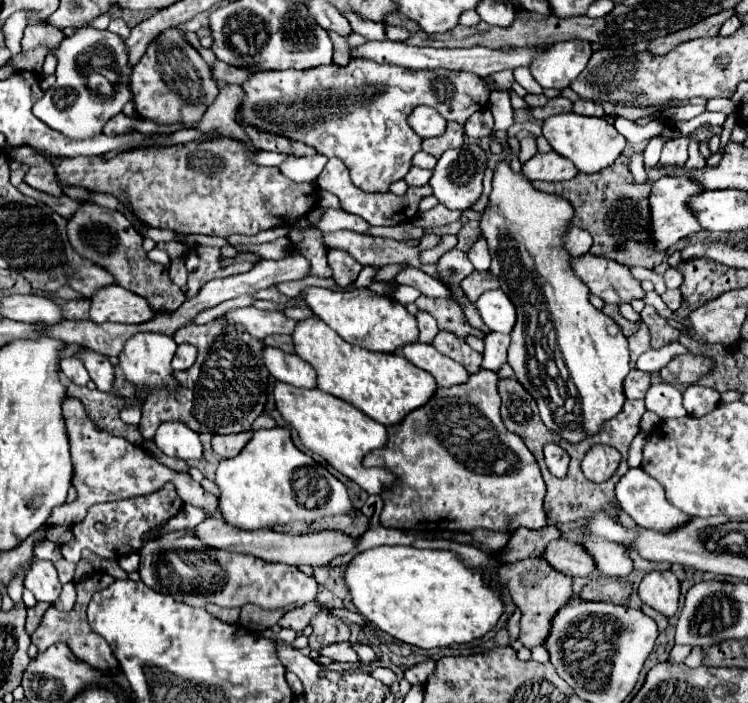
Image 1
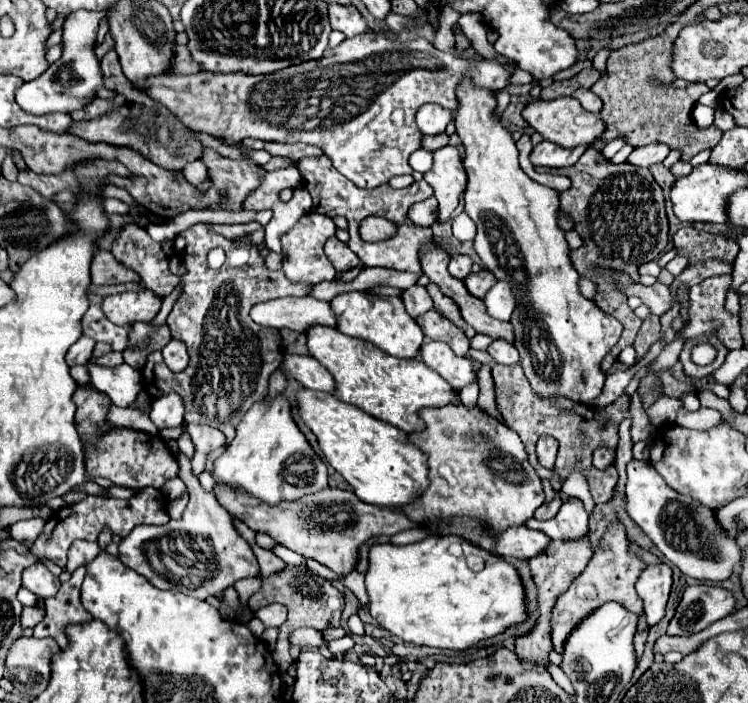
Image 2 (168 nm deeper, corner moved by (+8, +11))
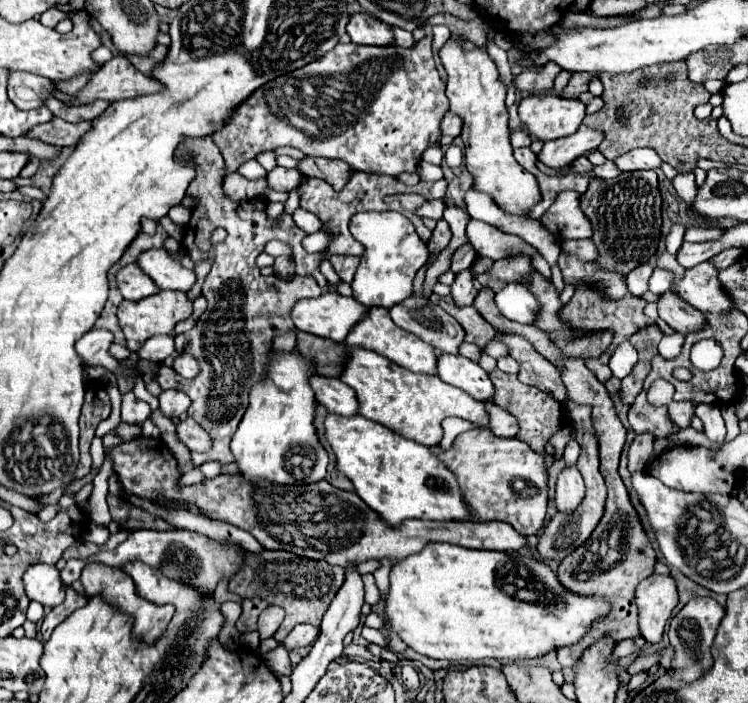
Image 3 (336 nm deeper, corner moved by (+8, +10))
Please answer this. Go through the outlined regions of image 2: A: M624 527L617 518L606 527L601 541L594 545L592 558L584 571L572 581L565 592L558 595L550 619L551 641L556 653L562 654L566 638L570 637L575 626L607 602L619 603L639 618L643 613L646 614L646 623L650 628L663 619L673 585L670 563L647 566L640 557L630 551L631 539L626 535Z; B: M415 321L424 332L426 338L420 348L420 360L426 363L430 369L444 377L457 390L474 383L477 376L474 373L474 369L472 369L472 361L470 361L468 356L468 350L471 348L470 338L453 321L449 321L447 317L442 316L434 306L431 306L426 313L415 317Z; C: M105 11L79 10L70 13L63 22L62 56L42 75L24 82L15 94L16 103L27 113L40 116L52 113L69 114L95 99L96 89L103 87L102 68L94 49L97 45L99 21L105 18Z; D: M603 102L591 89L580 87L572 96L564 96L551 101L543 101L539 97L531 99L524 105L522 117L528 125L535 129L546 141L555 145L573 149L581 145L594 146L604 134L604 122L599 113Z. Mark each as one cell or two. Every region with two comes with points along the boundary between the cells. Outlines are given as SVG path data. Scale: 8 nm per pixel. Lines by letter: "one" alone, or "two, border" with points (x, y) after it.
A: two, border (646, 565), (636, 578), (634, 584), (635, 592), (642, 601), (643, 612)
B: two, border (426, 339), (445, 342), (459, 356), (467, 356)
C: one
D: two, border (572, 96), (587, 110), (598, 112)

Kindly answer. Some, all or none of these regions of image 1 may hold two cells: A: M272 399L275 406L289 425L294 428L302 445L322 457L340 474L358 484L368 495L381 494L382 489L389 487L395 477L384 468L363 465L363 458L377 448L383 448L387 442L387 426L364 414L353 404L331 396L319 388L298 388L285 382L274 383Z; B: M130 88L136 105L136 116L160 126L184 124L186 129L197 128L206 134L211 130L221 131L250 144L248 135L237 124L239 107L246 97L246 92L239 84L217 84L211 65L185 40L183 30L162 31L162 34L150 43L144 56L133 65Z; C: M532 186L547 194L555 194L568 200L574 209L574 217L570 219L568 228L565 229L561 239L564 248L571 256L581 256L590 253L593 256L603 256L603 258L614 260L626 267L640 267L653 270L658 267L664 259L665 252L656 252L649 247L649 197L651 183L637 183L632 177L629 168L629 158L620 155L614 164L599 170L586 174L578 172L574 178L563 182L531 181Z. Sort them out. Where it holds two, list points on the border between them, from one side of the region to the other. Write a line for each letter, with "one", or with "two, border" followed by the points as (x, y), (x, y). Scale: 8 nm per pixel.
A: one
B: two, border (219, 85), (217, 97), (195, 125), (196, 127)
C: two, border (569, 225), (582, 227), (589, 234), (591, 238), (589, 252)

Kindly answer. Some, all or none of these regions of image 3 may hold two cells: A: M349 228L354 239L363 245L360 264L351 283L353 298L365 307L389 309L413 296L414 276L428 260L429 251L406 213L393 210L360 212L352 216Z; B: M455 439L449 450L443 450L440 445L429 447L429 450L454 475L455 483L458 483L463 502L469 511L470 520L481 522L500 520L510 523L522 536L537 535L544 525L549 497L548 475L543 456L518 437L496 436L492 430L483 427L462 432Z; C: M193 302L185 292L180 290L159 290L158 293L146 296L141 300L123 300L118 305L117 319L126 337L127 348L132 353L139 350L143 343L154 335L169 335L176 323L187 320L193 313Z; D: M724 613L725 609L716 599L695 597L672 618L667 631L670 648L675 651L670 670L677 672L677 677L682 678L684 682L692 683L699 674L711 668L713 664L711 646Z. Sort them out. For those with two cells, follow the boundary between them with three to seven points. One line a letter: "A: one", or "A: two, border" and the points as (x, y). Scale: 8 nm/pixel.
A: one
B: one
C: one
D: one

